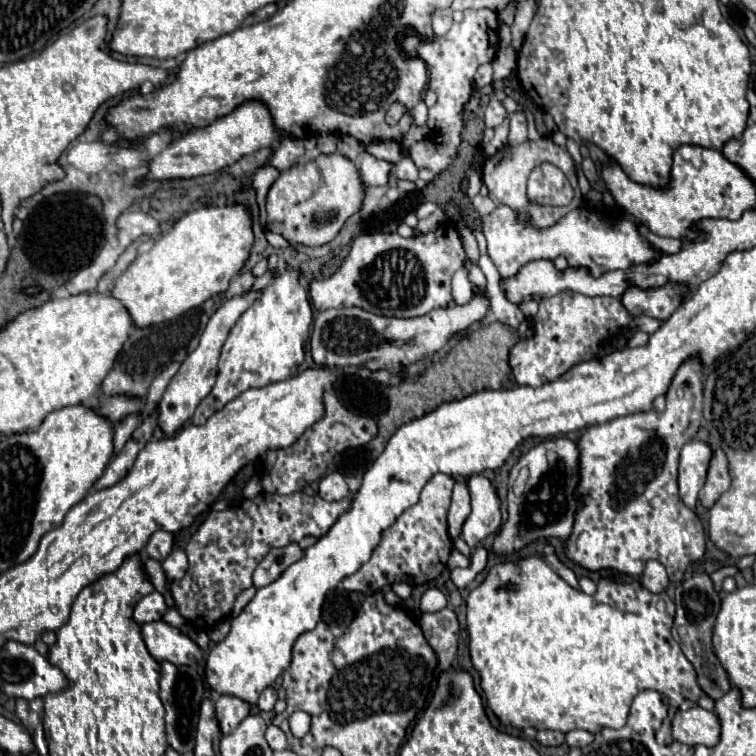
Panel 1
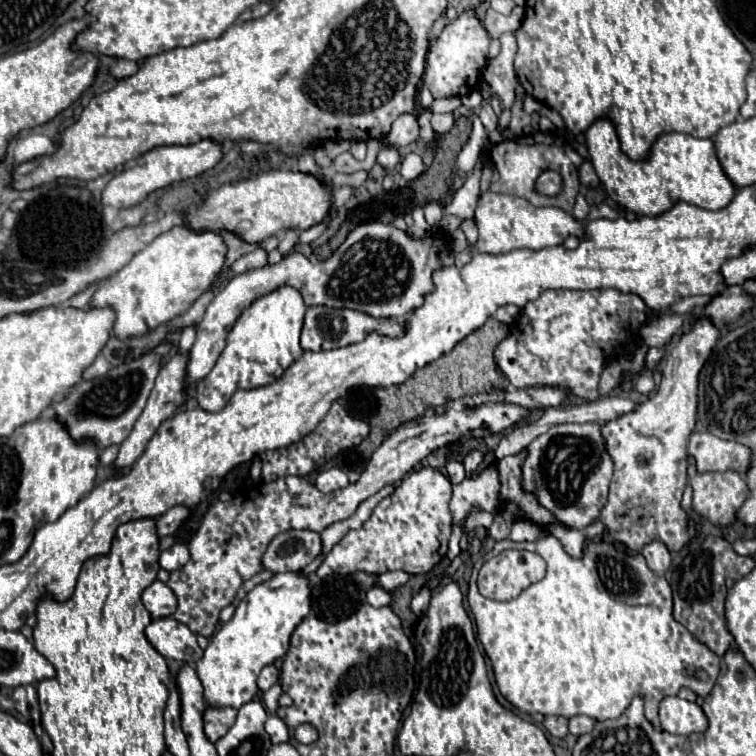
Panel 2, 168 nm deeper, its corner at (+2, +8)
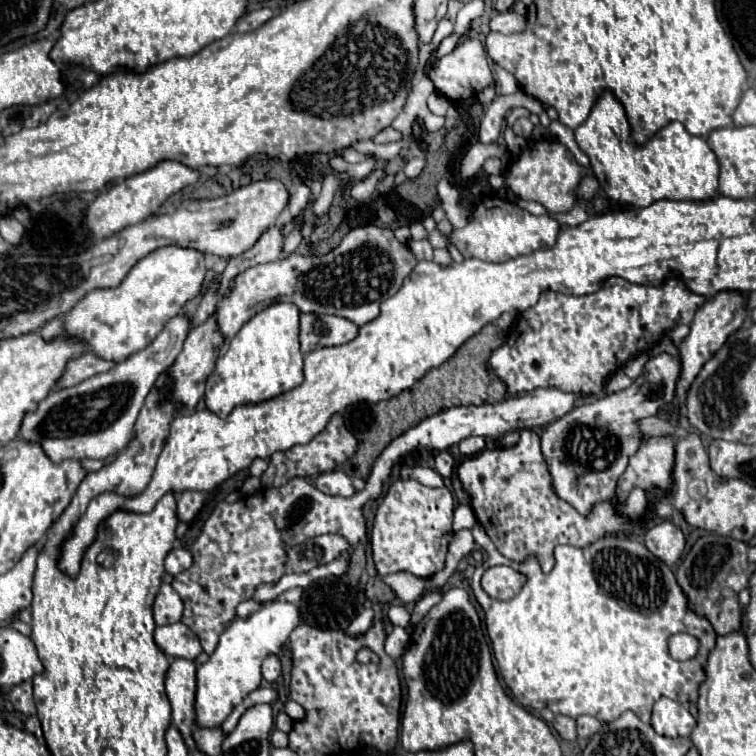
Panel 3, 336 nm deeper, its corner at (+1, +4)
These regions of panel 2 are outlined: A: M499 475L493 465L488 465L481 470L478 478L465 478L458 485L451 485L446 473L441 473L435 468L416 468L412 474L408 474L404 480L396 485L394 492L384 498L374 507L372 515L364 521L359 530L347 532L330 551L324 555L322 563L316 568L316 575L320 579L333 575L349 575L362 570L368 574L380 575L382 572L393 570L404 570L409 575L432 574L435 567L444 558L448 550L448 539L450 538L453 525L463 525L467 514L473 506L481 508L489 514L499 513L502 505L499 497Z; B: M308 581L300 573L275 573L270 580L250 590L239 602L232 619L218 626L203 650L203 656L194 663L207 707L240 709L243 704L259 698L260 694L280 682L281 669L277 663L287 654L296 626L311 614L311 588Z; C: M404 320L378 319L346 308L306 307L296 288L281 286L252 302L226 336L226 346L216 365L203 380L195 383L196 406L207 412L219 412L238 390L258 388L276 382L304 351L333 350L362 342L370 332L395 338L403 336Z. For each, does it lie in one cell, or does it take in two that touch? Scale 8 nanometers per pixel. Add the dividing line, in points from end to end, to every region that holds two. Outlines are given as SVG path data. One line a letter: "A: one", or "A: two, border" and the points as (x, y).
A: two, border (452, 485), (448, 506), (453, 524)
B: two, border (276, 664), (270, 663), (266, 665), (257, 675), (256, 682), (260, 693)
C: two, border (307, 307), (299, 335), (299, 345), (304, 350)

